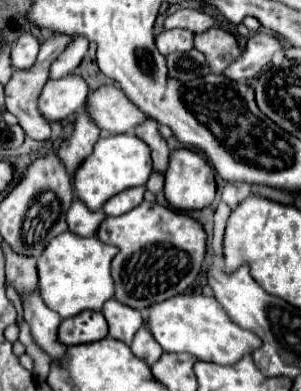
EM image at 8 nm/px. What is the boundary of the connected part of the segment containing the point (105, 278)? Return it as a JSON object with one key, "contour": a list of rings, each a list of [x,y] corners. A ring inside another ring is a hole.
{"contour":[[[73,232],[57,236],[37,262],[39,288],[45,304],[61,318],[75,316],[83,310],[101,310],[101,306],[113,298],[111,260],[117,256],[117,248],[103,244],[99,238],[81,238]]]}

